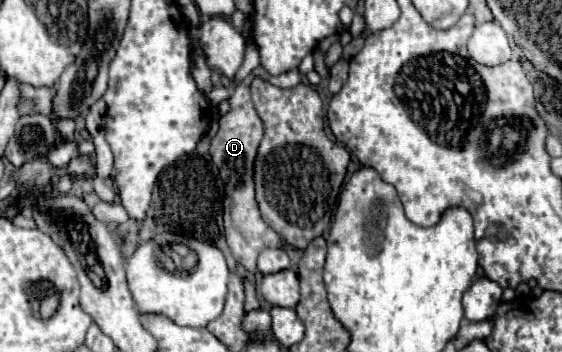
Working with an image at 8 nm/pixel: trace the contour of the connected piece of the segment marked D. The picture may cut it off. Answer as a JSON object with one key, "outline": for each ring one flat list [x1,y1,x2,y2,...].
{"outline":[[258,66,252,70,234,90,234,96,228,100,232,110,220,118,220,130,212,140,210,154,216,166,220,168,220,178,226,184,226,206,224,206,224,232,226,232,226,242,230,246,230,252,234,260,244,266,248,272,256,272,256,260,258,254,266,248,282,248,280,236,260,218,260,210,254,198,254,182,252,182,252,168,254,168,254,158,258,144,262,140,262,120,258,118,252,98,250,98,250,84,254,78,264,78,272,82,272,76]]}

